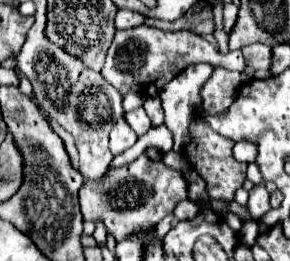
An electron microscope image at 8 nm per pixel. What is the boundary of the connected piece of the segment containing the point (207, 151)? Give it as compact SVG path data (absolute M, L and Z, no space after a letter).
M194 123L190 127L192 131L192 141L186 145L186 155L188 155L188 161L190 165L198 171L198 175L208 181L208 193L214 197L214 199L234 199L234 193L238 187L242 187L244 179L246 179L246 163L238 163L234 157L232 157L232 147L234 147L234 141L218 135L216 131L212 131L206 123Z

